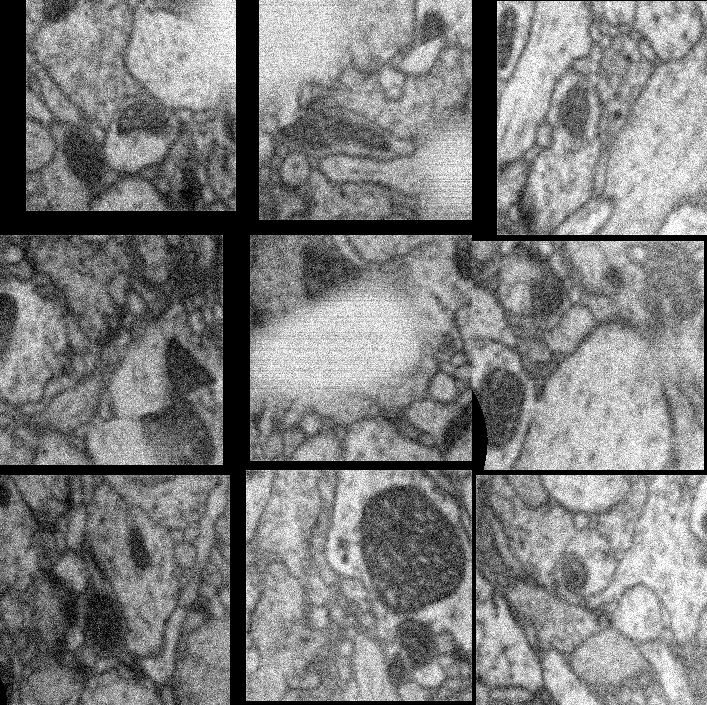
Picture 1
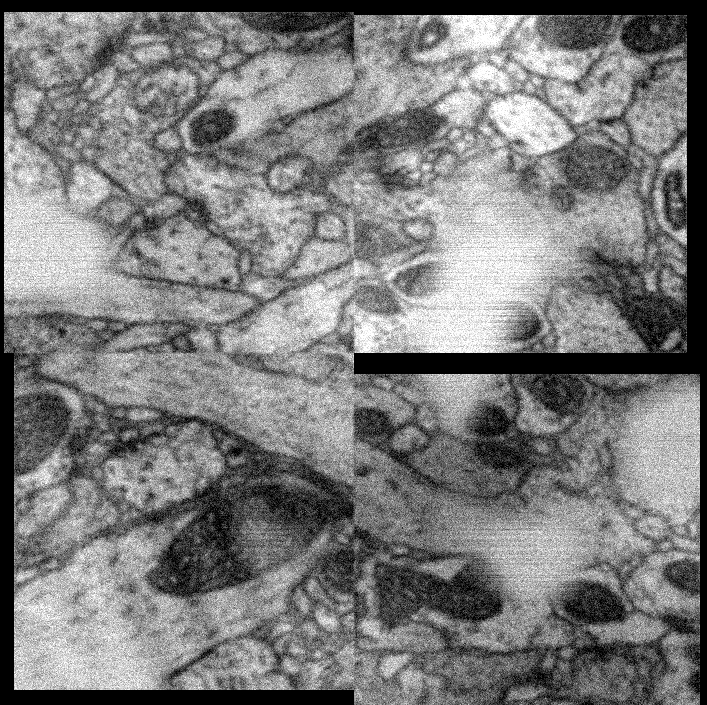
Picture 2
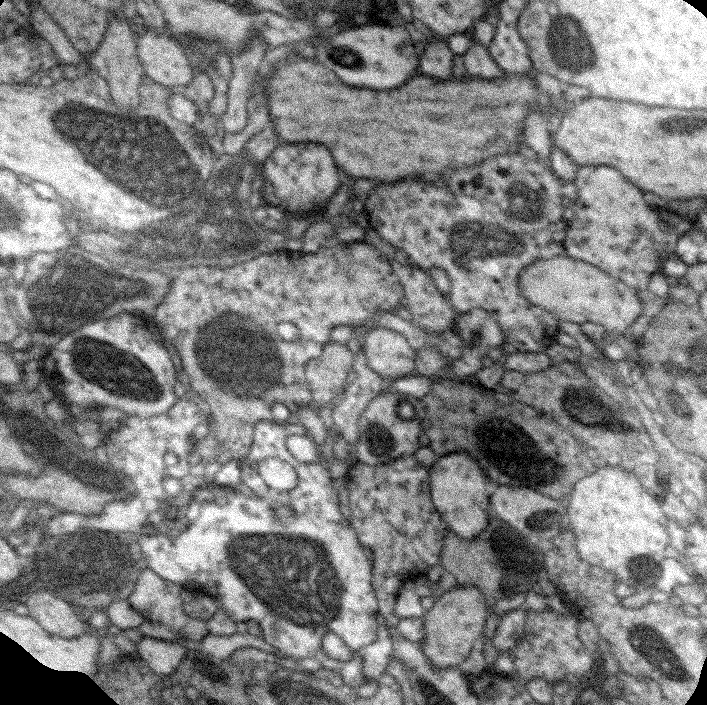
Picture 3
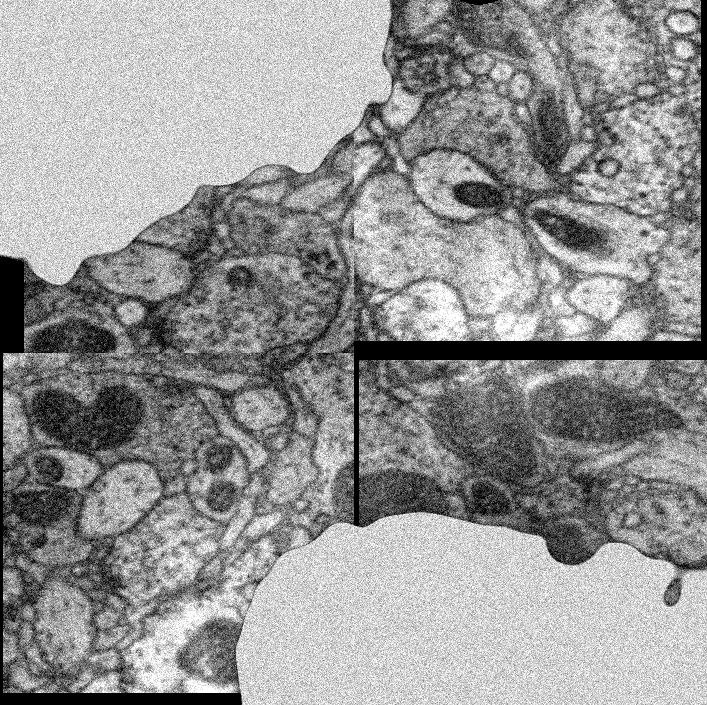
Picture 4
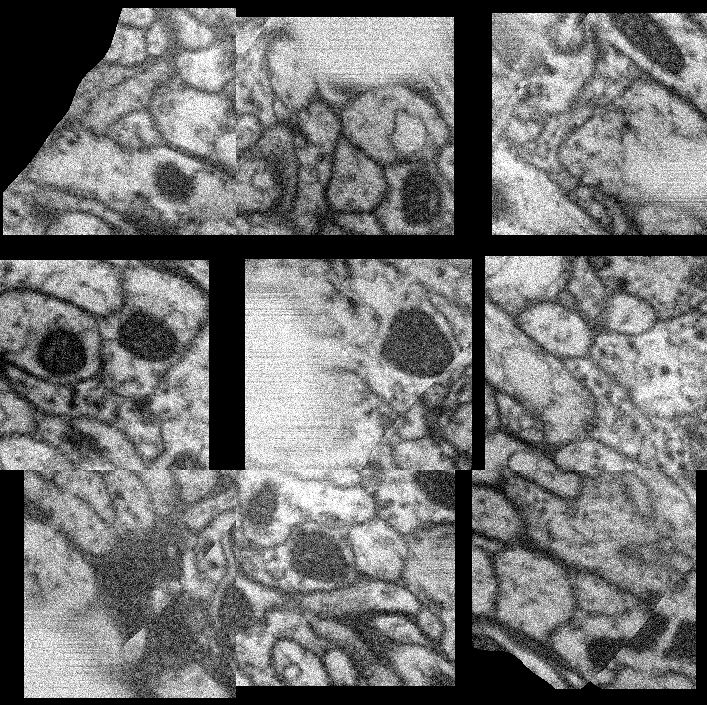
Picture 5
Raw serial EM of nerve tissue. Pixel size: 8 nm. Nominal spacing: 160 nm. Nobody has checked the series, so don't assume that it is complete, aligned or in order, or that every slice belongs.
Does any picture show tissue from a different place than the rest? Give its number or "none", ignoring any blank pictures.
5

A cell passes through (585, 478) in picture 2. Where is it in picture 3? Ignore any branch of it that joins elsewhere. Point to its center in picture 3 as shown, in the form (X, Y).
(458, 617)

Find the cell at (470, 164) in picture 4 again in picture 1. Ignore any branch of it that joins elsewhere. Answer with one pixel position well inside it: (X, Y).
(447, 8)

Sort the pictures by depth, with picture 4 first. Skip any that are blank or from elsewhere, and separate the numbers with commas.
4, 3, 1, 2

